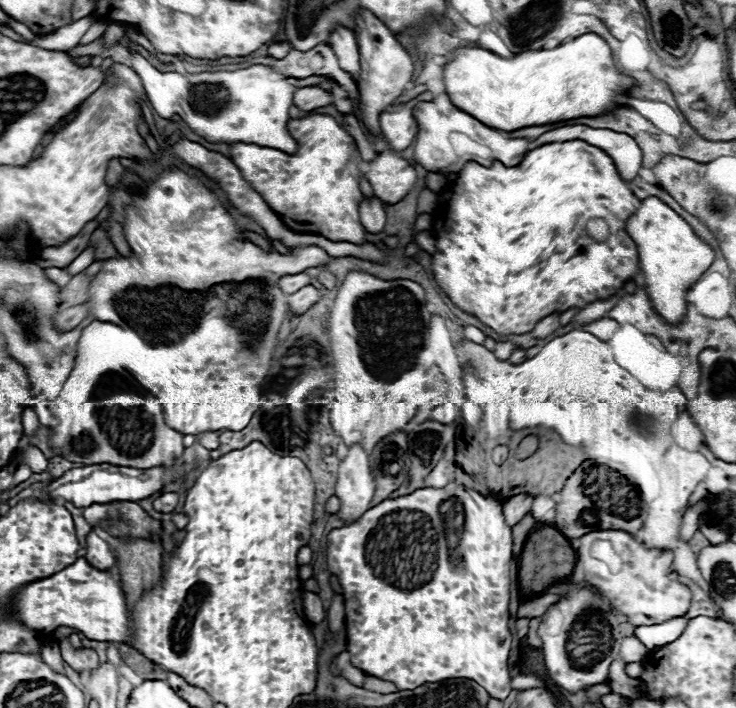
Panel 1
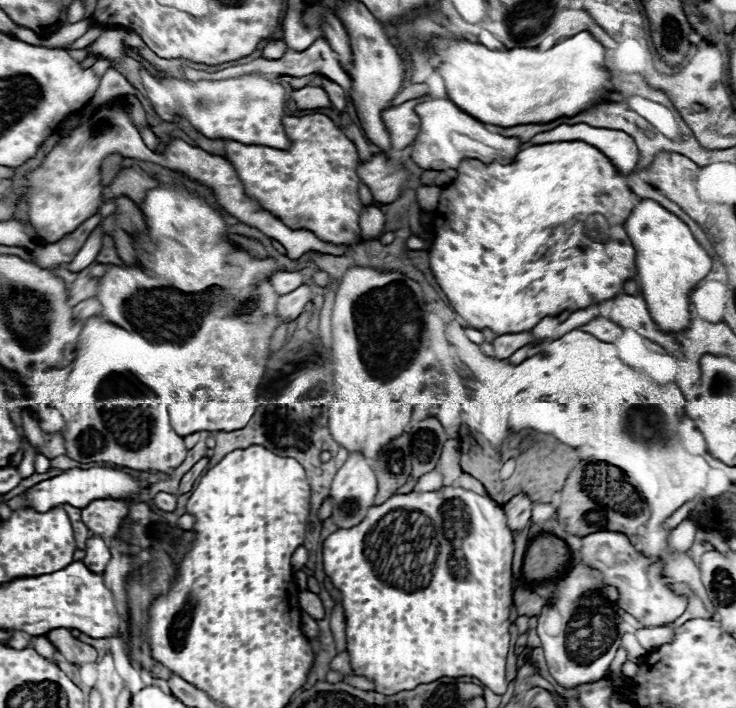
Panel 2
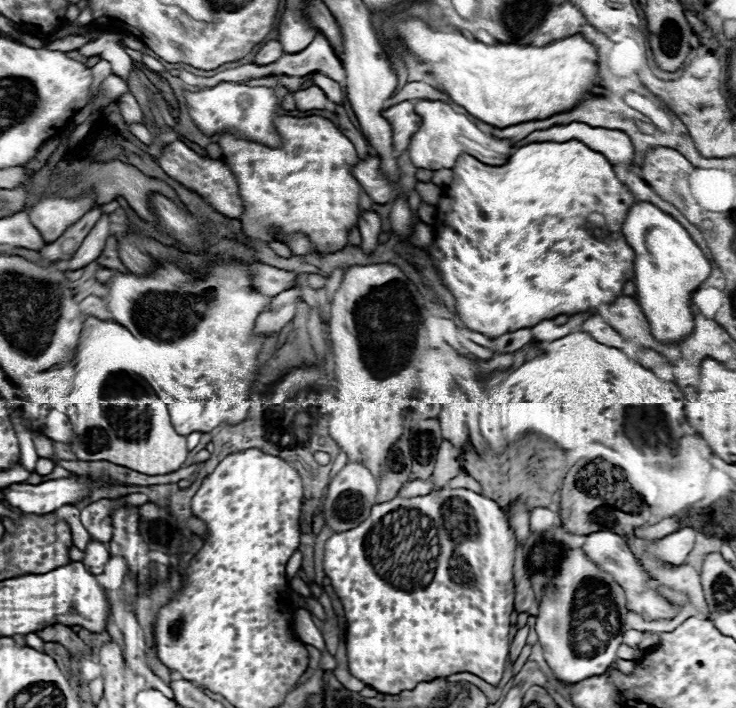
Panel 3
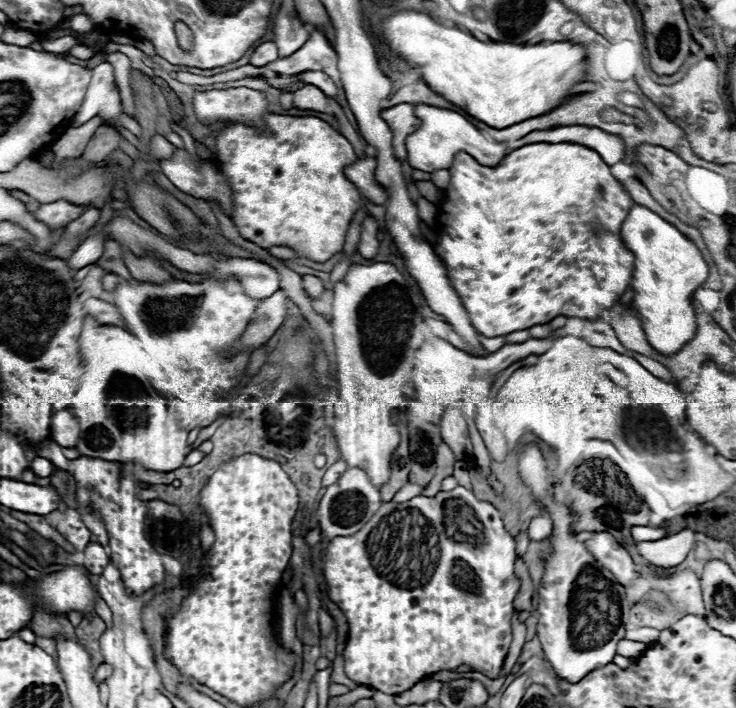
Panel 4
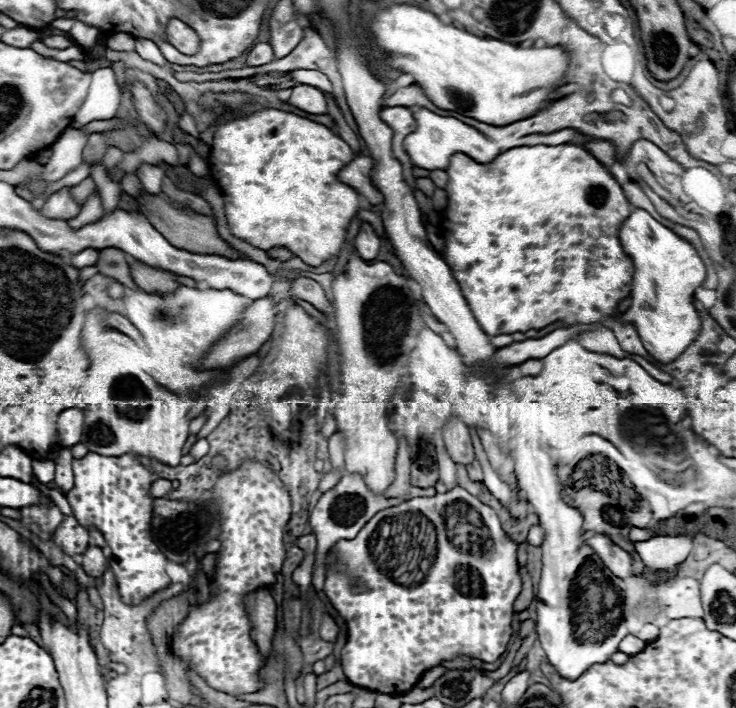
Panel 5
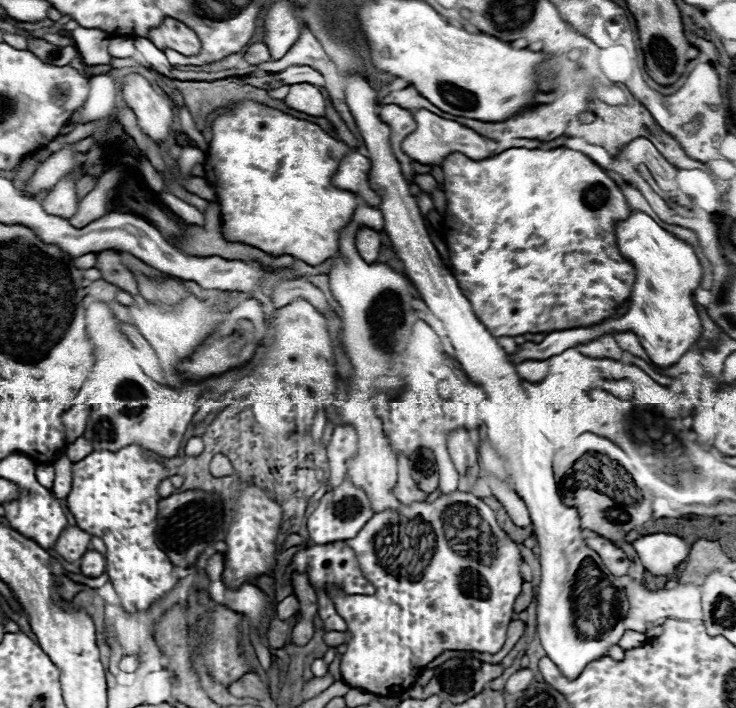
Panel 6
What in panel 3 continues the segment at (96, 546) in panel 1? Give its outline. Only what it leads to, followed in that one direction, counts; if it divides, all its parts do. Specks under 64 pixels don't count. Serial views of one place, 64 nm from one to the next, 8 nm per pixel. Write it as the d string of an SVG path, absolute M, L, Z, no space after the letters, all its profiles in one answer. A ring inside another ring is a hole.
M90 540L86 550L84 550L84 566L92 572L92 574L102 574L104 570L104 564L110 560L110 552L108 552L108 546L98 542L98 540Z

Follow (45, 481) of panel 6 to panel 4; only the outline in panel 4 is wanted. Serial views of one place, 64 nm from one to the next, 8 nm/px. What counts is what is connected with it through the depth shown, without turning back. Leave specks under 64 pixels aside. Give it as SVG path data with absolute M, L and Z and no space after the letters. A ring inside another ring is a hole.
M36 458L36 460L32 462L32 472L34 472L36 476L46 478L46 476L50 476L50 474L54 472L54 464L52 464L50 460L46 460L46 458Z

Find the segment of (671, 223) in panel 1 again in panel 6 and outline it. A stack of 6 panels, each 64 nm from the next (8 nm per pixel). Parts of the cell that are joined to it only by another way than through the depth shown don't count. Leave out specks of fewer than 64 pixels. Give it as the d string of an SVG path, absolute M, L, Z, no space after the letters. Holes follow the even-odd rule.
M634 210L616 226L616 238L622 256L626 256L636 268L636 282L632 288L628 312L614 322L550 332L540 344L524 342L514 354L508 354L510 362L520 364L524 360L546 360L564 352L566 348L582 344L582 340L594 340L594 336L602 336L602 332L612 334L620 330L632 330L656 366L676 364L680 356L690 350L690 346L702 334L702 324L694 306L694 290L700 286L702 266L694 248L638 210Z

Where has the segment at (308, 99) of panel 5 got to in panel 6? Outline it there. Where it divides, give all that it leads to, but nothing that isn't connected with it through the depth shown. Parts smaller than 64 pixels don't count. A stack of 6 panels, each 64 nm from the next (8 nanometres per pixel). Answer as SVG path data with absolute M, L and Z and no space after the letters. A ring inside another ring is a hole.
M292 84L290 94L284 98L284 102L290 108L310 116L324 116L324 108L326 108L322 92L310 84Z

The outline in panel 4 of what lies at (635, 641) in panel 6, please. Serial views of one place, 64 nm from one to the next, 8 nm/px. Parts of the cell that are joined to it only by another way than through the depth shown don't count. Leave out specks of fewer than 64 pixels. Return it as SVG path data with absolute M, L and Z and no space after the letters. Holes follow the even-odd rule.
M620 640L618 642L618 654L624 658L636 658L640 656L648 646L642 642L632 642L632 640Z

